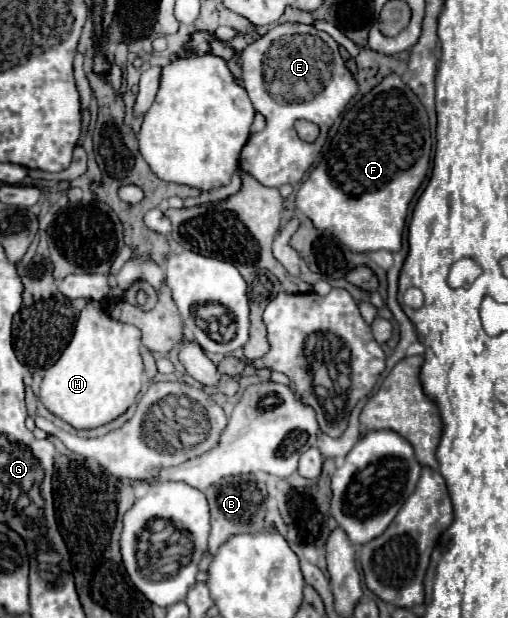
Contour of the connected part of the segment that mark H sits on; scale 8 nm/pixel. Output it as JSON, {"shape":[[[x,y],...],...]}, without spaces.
{"shape":[[[89,302],[79,314],[75,334],[61,358],[45,372],[41,402],[73,428],[97,428],[121,416],[143,384],[141,332],[105,314],[99,302]]]}

